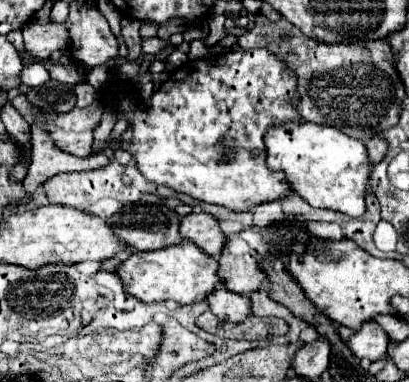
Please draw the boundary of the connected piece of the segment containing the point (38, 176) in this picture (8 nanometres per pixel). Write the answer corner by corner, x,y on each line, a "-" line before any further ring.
52,140
32,142
32,164
23,182
24,190
28,196
32,196
36,192
36,186
42,186
48,178
56,174
92,170
92,168
100,168
106,164
108,164
108,158
104,154
92,154
90,158
78,158
78,156
70,156
58,150
52,144

